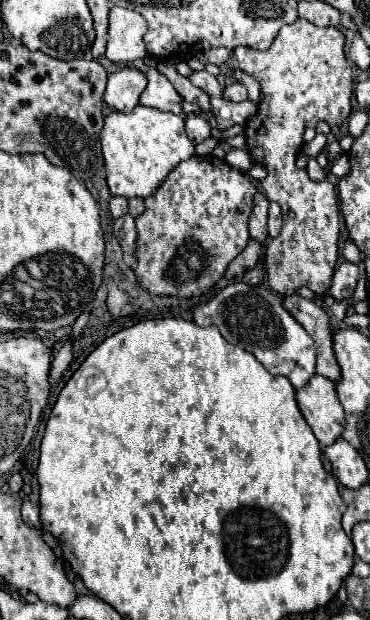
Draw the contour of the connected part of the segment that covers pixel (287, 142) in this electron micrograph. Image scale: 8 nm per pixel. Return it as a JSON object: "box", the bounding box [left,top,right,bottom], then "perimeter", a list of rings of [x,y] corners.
{"box":[226,18,352,296],"perimeter":[[[298,18],[294,24],[282,26],[276,40],[268,50],[254,50],[246,46],[238,46],[232,50],[230,60],[226,62],[226,70],[242,70],[244,74],[256,78],[260,82],[260,100],[256,114],[246,122],[244,136],[246,136],[246,148],[250,152],[250,158],[254,164],[260,164],[266,168],[268,176],[260,182],[264,188],[264,194],[268,200],[274,200],[282,208],[284,226],[280,234],[266,246],[266,274],[268,274],[268,286],[282,296],[296,294],[298,288],[310,288],[316,294],[324,294],[330,286],[336,260],[338,260],[338,244],[340,244],[340,212],[338,212],[338,198],[336,190],[328,180],[314,182],[310,180],[308,172],[302,168],[296,168],[296,158],[304,146],[304,130],[308,126],[316,126],[318,122],[328,122],[330,126],[342,124],[348,120],[348,114],[352,110],[350,98],[352,98],[352,66],[346,60],[344,54],[344,34],[338,28],[318,28],[310,24],[308,20]]]}

